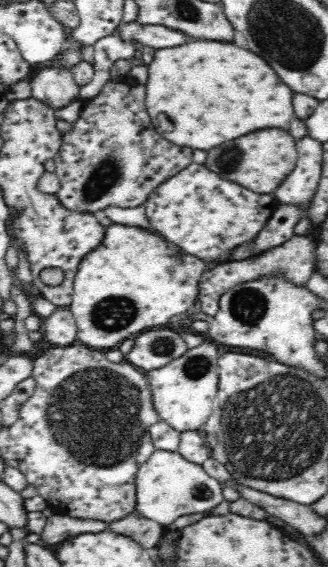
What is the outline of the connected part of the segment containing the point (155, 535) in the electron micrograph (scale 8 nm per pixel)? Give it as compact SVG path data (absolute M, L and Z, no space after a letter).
M133 512L117 522L111 522L109 530L135 538L135 542L139 542L143 548L153 548L161 541L166 528L162 524Z

